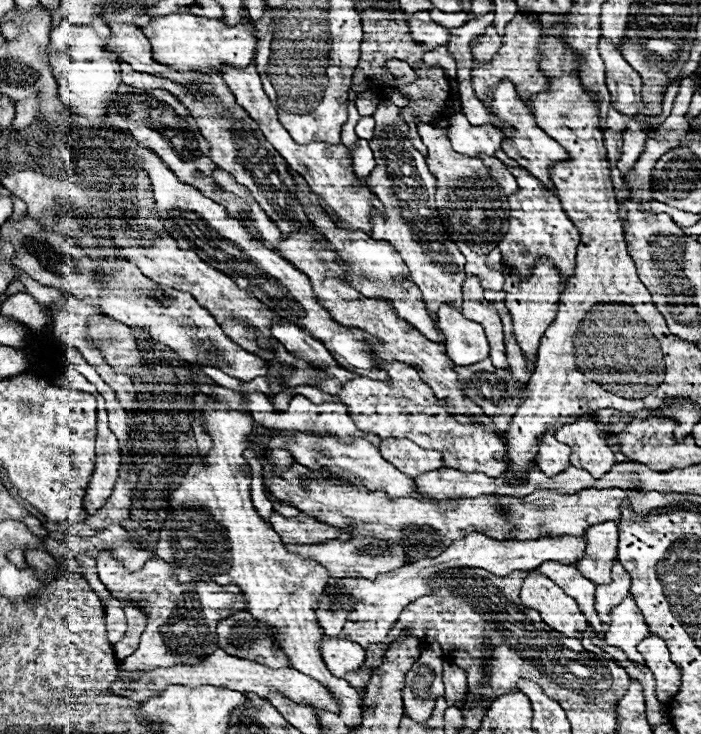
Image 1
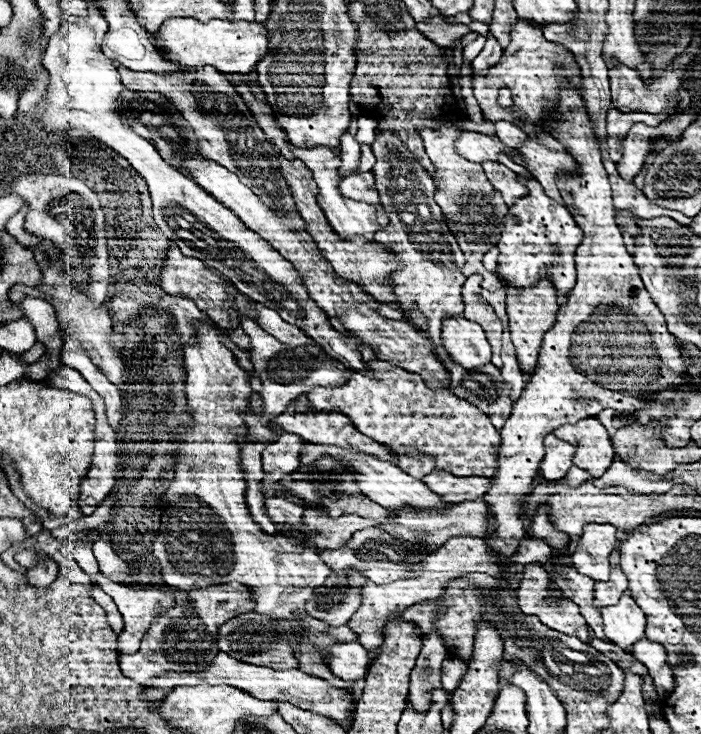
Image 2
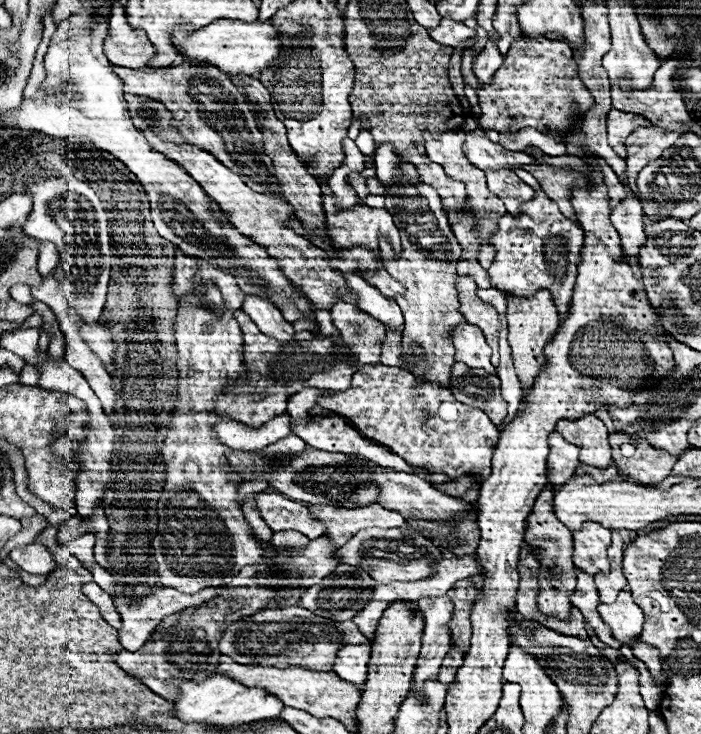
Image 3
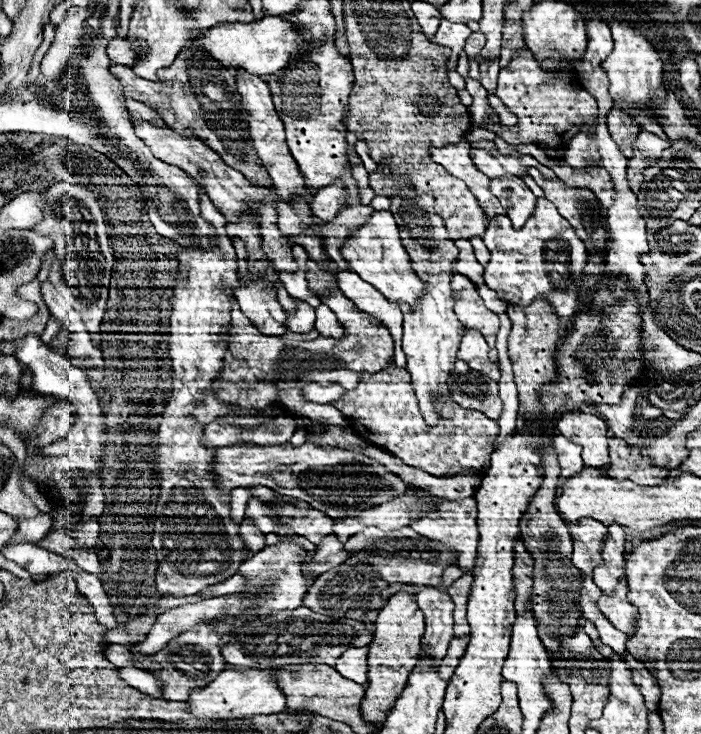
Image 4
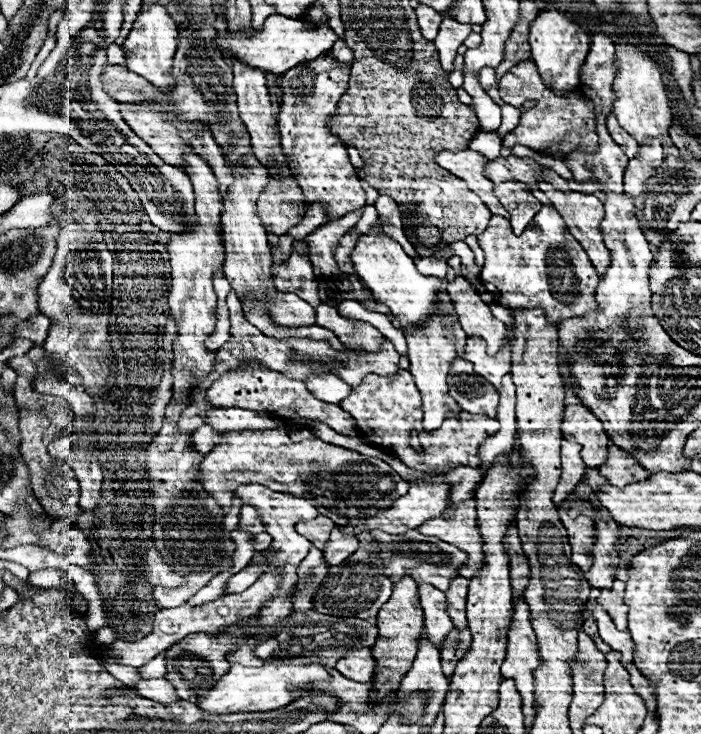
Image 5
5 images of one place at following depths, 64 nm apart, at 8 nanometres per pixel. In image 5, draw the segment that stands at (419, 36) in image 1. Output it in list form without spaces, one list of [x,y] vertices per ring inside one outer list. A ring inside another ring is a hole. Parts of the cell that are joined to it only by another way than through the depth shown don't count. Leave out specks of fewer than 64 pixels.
[[[444,18],[442,20],[442,26],[440,26],[440,32],[434,40],[438,52],[440,52],[440,62],[442,62],[442,68],[446,70],[454,70],[454,56],[456,56],[456,50],[464,44],[464,40],[468,38],[470,34],[470,24],[462,24],[454,18]]]

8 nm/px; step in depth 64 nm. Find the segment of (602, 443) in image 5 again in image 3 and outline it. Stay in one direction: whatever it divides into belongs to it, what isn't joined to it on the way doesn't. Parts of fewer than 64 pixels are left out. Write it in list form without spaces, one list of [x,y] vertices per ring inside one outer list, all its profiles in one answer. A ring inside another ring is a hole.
[[[594,414],[582,416],[578,420],[560,420],[556,432],[560,432],[572,444],[580,446],[582,464],[594,468],[608,468],[612,464],[608,430]]]

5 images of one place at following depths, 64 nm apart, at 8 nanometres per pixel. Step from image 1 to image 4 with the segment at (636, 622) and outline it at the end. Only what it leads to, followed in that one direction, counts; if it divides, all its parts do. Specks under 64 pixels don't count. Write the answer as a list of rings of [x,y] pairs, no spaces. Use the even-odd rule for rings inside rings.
[[[618,584],[618,588],[614,590],[614,594],[612,596],[602,596],[600,600],[598,600],[598,606],[600,606],[600,610],[604,612],[604,616],[618,628],[618,630],[622,630],[622,632],[626,632],[628,636],[632,636],[634,634],[634,612],[636,612],[636,608],[626,600],[626,592],[628,592],[628,588],[626,588],[626,584]]]

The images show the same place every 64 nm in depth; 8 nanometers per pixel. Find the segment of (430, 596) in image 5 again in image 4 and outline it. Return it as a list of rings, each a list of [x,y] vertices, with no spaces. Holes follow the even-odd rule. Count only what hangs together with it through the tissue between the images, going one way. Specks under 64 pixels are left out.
[[[426,586],[424,592],[416,594],[416,602],[426,616],[426,632],[422,636],[422,650],[430,652],[440,662],[446,654],[446,644],[450,642],[450,636],[454,636],[452,632],[454,604],[450,596],[446,596],[442,590],[432,586]]]

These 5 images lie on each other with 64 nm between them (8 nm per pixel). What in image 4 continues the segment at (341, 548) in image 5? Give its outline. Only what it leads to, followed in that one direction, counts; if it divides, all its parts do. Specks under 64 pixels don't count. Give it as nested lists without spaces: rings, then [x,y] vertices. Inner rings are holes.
[[[330,534],[321,540],[316,552],[316,560],[308,565],[308,571],[320,575],[344,564],[346,560],[348,560],[348,552],[344,550],[344,542],[340,542],[335,534]]]

